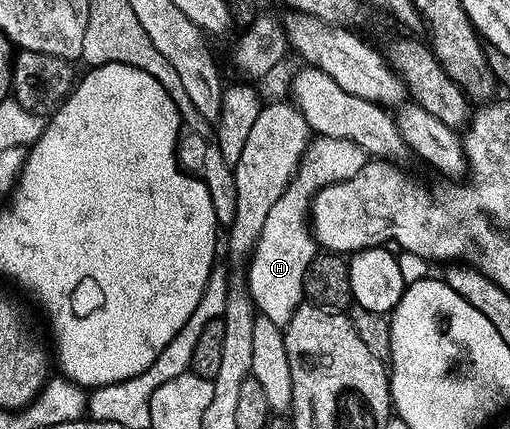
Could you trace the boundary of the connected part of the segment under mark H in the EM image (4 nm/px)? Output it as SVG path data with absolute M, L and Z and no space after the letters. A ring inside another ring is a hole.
M315 136L306 146L306 153L302 156L302 163L294 173L293 179L290 180L290 186L284 191L284 195L280 195L280 199L276 199L276 203L272 203L272 211L268 211L268 219L264 219L264 231L253 253L250 254L248 262L250 270L247 271L246 278L244 278L244 284L250 291L250 300L253 301L255 310L261 316L272 319L272 323L285 327L304 301L302 291L304 271L308 271L308 263L312 263L316 255L316 242L311 222L308 220L314 196L329 185L351 181L366 166L367 160L368 154L348 139Z

